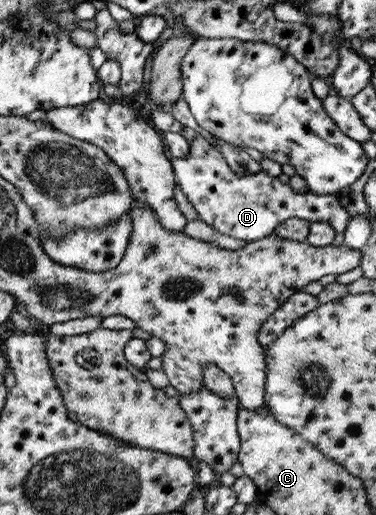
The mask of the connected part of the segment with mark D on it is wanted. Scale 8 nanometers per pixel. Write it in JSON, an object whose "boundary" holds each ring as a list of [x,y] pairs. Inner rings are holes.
{"boundary":[[[198,134],[189,142],[189,148],[186,158],[171,159],[175,183],[196,210],[197,220],[208,224],[216,233],[250,243],[272,236],[272,231],[280,223],[290,218],[300,218],[309,223],[326,222],[335,233],[343,234],[349,218],[334,193],[312,194],[306,191],[296,194],[288,185],[261,171],[248,176],[237,176],[227,166],[221,152],[214,150]]]}

